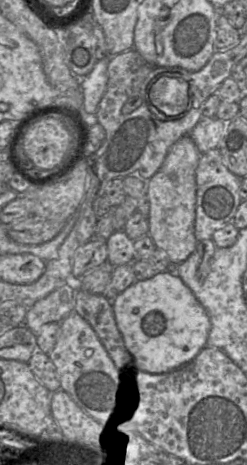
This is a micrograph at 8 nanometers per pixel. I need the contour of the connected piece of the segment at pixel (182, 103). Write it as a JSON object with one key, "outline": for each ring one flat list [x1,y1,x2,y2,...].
{"outline":[[178,76,155,77,147,86,147,97,149,103,163,115,178,116,188,108,189,85]]}

